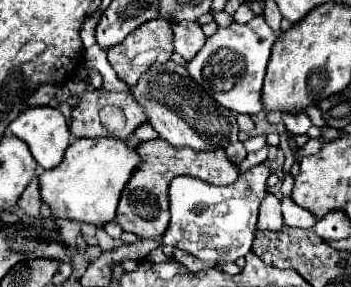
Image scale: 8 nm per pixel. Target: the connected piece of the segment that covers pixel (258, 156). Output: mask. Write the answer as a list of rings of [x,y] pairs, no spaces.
[[[266,145],[259,151],[250,152],[246,158],[239,164],[239,168],[242,168],[242,172],[245,172],[249,168],[263,163],[268,157],[268,146]]]

